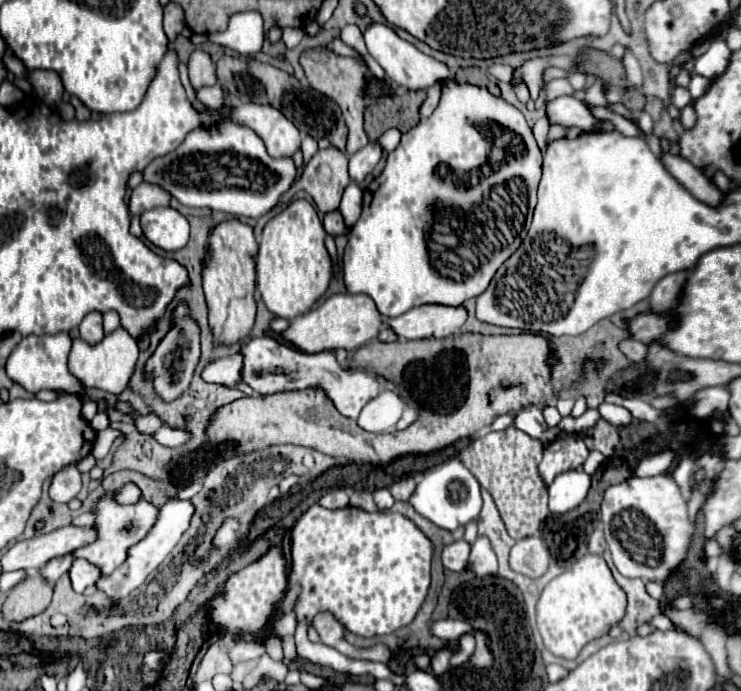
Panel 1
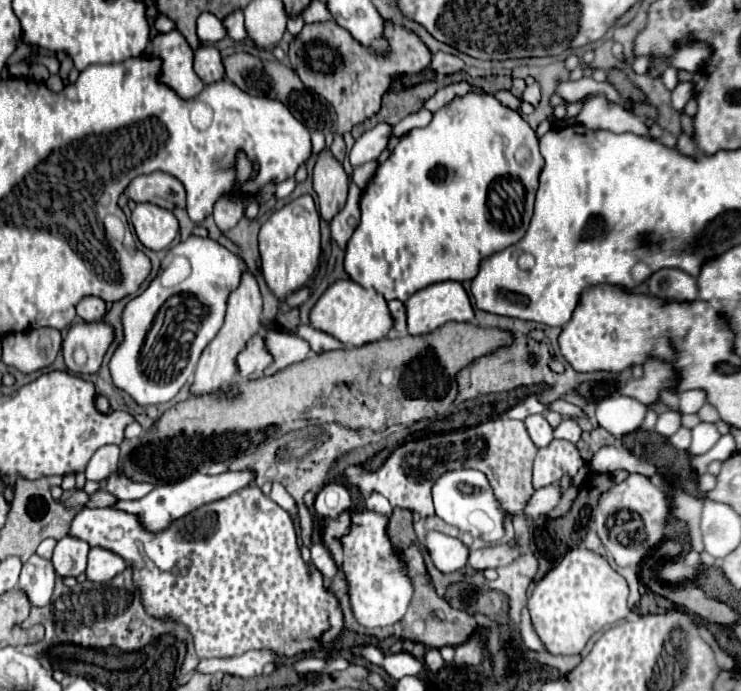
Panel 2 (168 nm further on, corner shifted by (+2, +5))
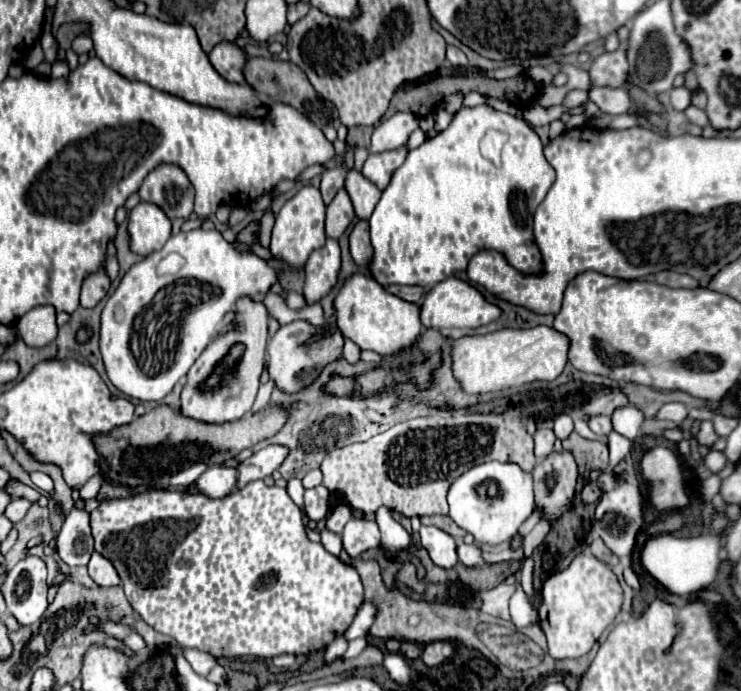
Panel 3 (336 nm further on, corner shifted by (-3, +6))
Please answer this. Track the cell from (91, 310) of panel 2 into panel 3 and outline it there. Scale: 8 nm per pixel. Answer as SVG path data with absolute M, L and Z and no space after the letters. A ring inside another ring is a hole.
M102 266L100 270L96 270L96 272L92 272L92 274L86 276L86 280L84 280L84 284L82 284L80 304L82 304L84 308L96 306L96 304L106 296L108 288L110 288L110 280L108 280L106 270L104 270L104 266Z

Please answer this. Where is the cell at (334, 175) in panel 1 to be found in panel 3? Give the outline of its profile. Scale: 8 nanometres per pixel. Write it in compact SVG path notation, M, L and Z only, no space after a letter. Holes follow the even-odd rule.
M340 190L326 210L326 236L338 240L354 220L354 206L346 190Z

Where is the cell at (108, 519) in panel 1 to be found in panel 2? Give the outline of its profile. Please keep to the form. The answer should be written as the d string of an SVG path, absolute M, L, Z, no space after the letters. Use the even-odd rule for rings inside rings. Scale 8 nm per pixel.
M93 547L89 551L89 561L87 561L87 577L95 583L103 583L113 579L117 573L121 573L127 567L123 557L117 553L111 553L109 549L99 549Z

